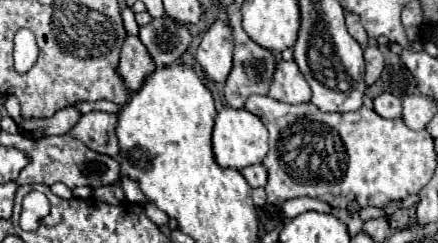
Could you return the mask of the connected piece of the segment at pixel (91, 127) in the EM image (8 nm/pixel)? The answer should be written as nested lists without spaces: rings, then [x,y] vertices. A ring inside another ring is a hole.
[[[89,112],[79,118],[79,122],[71,128],[71,136],[81,140],[87,148],[107,154],[115,158],[119,154],[117,138],[113,132],[113,124],[117,124],[117,116],[109,112]]]

